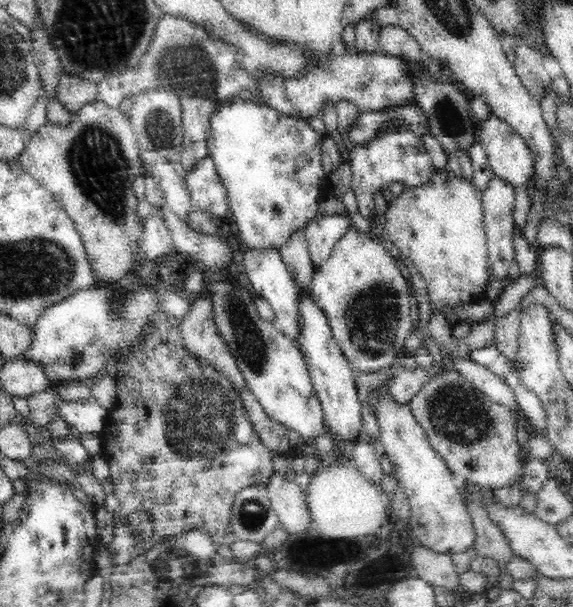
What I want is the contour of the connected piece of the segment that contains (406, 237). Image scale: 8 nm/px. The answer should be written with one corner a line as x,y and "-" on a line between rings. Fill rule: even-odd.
442,169
423,187
404,187
387,206
384,240
420,272
434,311
444,317
446,310
487,299
486,283
493,272
482,194
468,180

